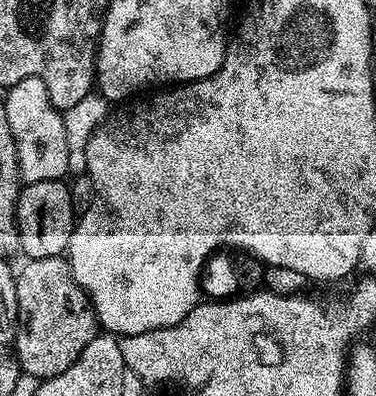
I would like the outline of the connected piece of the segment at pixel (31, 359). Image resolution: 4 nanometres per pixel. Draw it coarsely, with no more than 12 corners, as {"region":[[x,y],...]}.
{"region":[[67,256],[16,273],[21,373],[62,375],[98,335]]}

